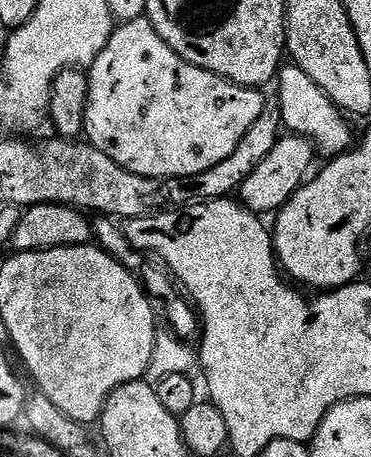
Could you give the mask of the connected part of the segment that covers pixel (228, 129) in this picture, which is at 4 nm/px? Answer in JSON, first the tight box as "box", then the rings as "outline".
{"box":[83,17,263,179],"outline":[[[146,17],[119,23],[112,30],[105,49],[91,62],[86,76],[87,108],[83,118],[86,142],[101,149],[105,157],[113,157],[121,169],[146,179],[193,177],[193,173],[205,173],[214,163],[225,161],[225,157],[241,145],[241,137],[249,133],[253,113],[263,107],[262,90],[243,87],[180,59]]]}

